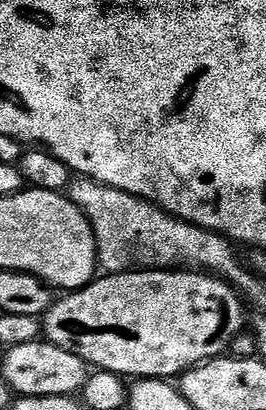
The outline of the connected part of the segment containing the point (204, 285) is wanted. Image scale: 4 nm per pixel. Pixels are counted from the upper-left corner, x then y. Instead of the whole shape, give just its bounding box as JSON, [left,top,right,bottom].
[41,267,247,379]

